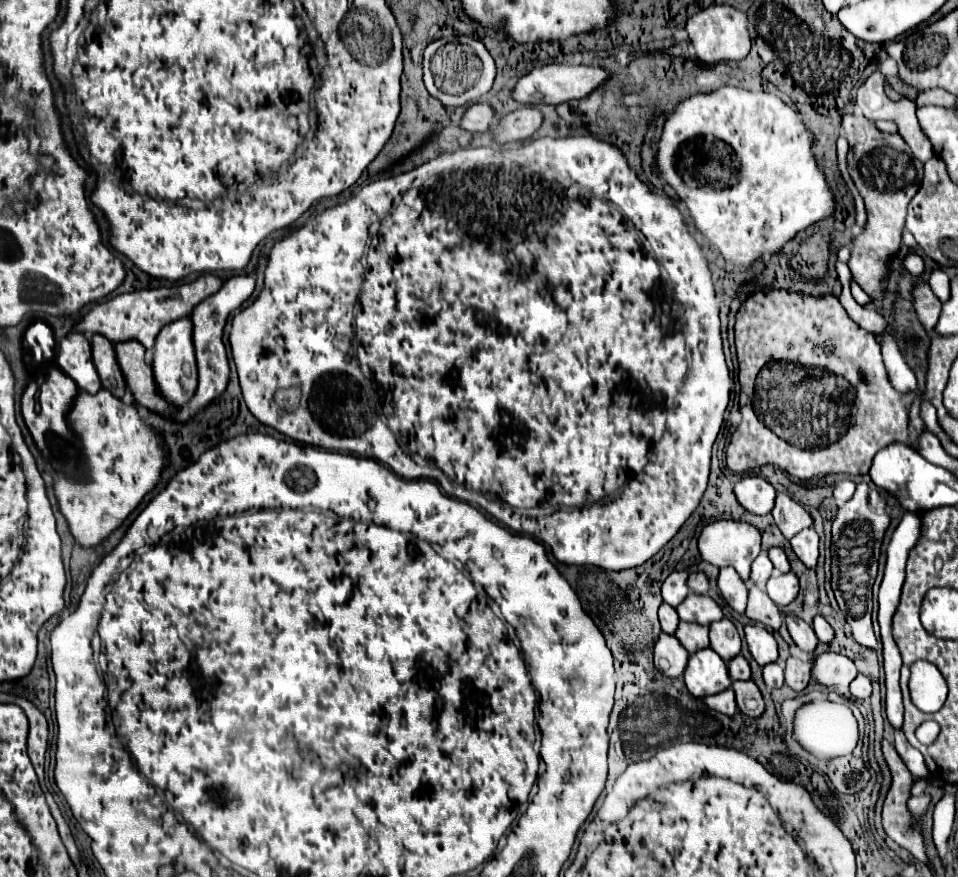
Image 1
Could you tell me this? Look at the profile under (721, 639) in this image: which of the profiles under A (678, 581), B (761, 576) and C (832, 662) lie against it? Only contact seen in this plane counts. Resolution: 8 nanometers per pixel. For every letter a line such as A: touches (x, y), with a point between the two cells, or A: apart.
A: apart
B: apart
C: apart

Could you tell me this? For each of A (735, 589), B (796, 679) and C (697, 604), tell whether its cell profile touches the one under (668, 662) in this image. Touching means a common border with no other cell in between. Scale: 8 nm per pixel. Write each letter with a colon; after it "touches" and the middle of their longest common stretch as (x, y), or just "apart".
A: apart
B: apart
C: apart

